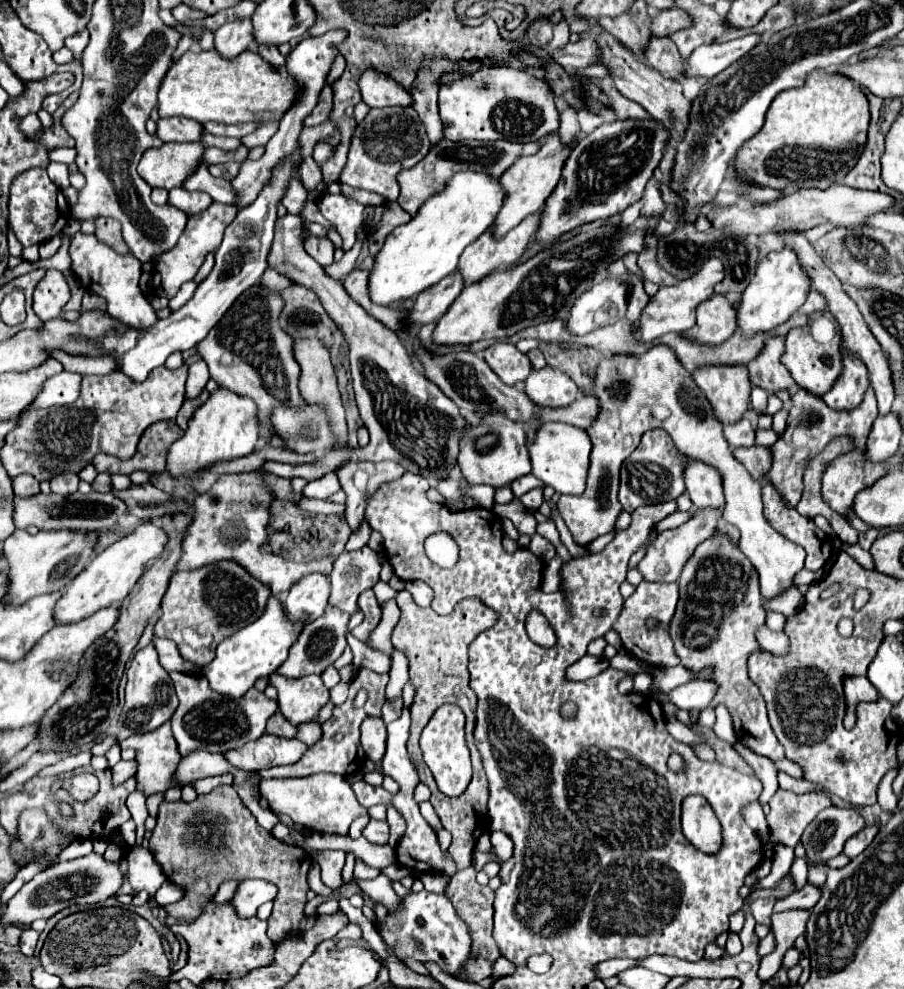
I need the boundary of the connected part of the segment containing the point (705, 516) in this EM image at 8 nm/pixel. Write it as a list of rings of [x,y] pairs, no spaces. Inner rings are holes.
[[[701,509],[691,521],[675,527],[675,529],[667,529],[667,531],[661,531],[653,541],[651,545],[647,547],[647,553],[645,557],[639,561],[637,569],[639,573],[643,575],[645,581],[653,581],[653,583],[673,583],[679,579],[681,575],[681,569],[685,567],[685,561],[689,561],[693,549],[697,549],[697,545],[705,539],[709,539],[715,531],[715,525],[717,525],[717,519],[721,517],[721,511],[715,511],[715,509]]]

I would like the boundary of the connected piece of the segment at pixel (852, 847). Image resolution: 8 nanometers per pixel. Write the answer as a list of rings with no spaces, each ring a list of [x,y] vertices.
[[[875,825],[861,829],[861,833],[857,833],[855,837],[851,837],[851,841],[845,843],[845,851],[843,851],[843,853],[845,853],[849,859],[857,857],[857,855],[859,855],[861,851],[865,851],[865,847],[875,839],[877,831],[879,831],[879,829],[877,829]]]

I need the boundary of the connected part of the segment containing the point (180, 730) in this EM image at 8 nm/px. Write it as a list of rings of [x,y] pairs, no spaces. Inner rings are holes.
[[[171,673],[179,707],[171,717],[173,737],[179,745],[181,755],[191,751],[209,751],[209,753],[225,753],[229,749],[237,749],[249,741],[259,739],[265,733],[265,723],[277,711],[277,701],[269,699],[263,691],[255,687],[249,689],[243,697],[227,697],[213,689],[205,681],[203,673]]]

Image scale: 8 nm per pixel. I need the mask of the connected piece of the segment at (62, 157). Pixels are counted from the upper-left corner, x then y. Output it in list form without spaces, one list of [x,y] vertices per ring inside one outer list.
[[[57,147],[57,149],[51,149],[49,151],[49,159],[51,161],[61,161],[61,163],[73,163],[77,157],[77,151],[75,149],[69,149],[69,147]]]

